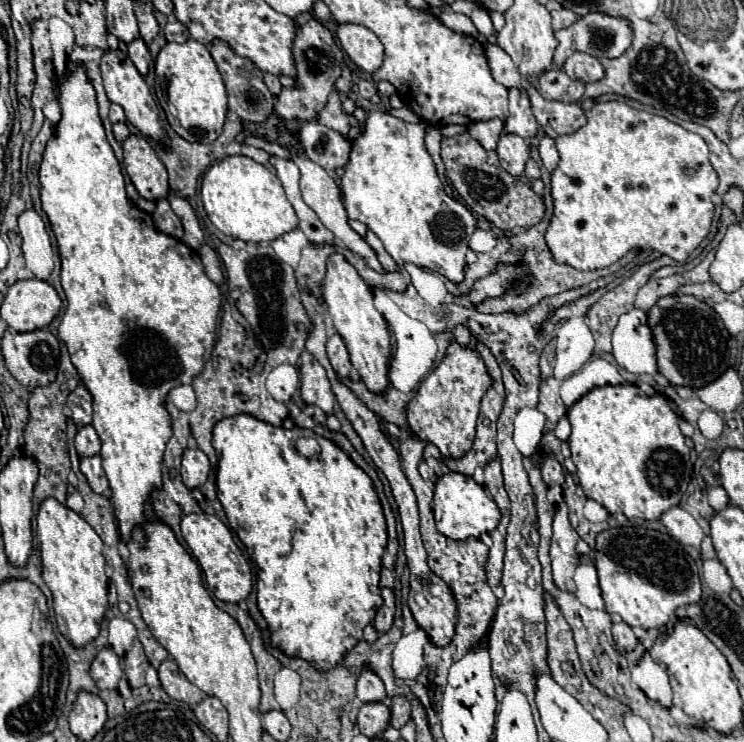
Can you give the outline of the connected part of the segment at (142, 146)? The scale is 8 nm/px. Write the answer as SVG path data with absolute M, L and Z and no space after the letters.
M130 134L124 142L124 166L142 198L160 200L168 196L168 174L162 160L144 136Z

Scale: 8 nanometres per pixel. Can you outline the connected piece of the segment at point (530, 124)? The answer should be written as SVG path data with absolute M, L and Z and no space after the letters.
M510 88L510 116L506 120L504 132L512 132L518 136L534 136L538 130L538 122L532 114L532 106L528 94L520 88Z

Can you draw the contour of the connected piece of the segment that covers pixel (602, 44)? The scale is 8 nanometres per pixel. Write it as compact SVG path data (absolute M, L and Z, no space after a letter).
M590 12L586 16L580 16L572 26L558 30L556 38L558 38L558 48L554 52L554 62L562 66L562 62L574 52L586 52L594 58L618 58L630 48L634 34L628 18L618 18L604 12Z

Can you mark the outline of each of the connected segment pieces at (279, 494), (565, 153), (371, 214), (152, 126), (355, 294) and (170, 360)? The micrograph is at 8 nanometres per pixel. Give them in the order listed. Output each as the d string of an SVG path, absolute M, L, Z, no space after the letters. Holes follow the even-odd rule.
M238 414L238 416L230 416L226 420L220 420L212 432L212 446L214 446L216 456L218 456L218 472L216 472L218 500L222 502L222 508L228 516L228 522L234 528L234 532L238 534L238 538L242 540L242 544L246 544L252 550L252 558L254 558L256 570L258 570L258 582L256 582L258 608L260 608L262 616L266 618L268 628L272 632L272 644L280 646L288 656L298 656L298 658L312 662L320 670L334 668L344 658L344 654L348 650L352 650L362 640L364 626L374 620L376 610L382 606L378 582L380 582L380 562L382 562L382 554L386 550L388 532L386 532L386 518L382 512L382 504L380 504L380 498L374 490L370 476L360 466L356 466L352 462L352 458L344 450L340 450L332 440L318 436L312 430L298 428L298 426L294 426L290 430L284 426L272 426L272 424L266 424L264 420L250 416L250 414ZM300 436L314 436L318 440L318 444L322 446L322 452L318 458L304 460L296 452L294 442Z
M610 100L610 102L602 102L602 104L594 104L588 110L588 122L576 130L574 134L568 136L558 136L556 138L556 146L560 152L560 162L556 166L556 170L552 172L552 200L554 200L554 216L550 218L550 226L546 230L546 244L554 256L554 260L558 260L558 264L570 264L572 268L578 268L582 272L586 270L598 270L598 268L606 268L610 264L614 264L616 260L620 260L628 250L638 248L638 246L648 246L650 250L658 250L660 254L670 256L676 262L684 262L696 248L698 244L708 236L710 232L710 224L712 224L712 216L714 216L714 204L712 204L712 194L718 186L718 176L708 160L708 146L702 140L702 136L684 130L682 126L662 118L662 116L654 116L642 110L634 110L632 106L628 106L626 102L618 102L618 100Z
M368 110L364 134L352 142L350 162L342 174L346 210L352 220L360 220L382 240L398 264L412 262L452 282L462 282L464 256L468 238L476 230L476 218L460 200L444 192L444 184L424 146L424 132L426 122L410 124L386 112Z
M106 50L106 56L102 56L102 62L100 62L100 70L102 70L102 80L104 80L108 98L124 108L126 120L130 124L134 124L144 136L150 136L150 138L162 142L166 132L162 128L157 103L152 100L152 94L150 94L144 78L140 76L140 72L134 68L132 60L128 60L128 56L122 50Z
M332 254L326 264L326 278L322 282L322 298L334 320L336 332L342 336L352 366L372 392L382 392L388 386L388 362L390 362L390 332L384 316L376 310L370 286L360 278L356 268L342 256Z
M70 64L70 68L56 78L56 94L62 118L42 156L40 198L58 240L62 260L60 282L68 300L58 336L66 342L72 364L94 398L92 426L102 442L100 456L112 488L118 532L128 540L132 528L144 522L150 492L162 486L162 454L172 436L164 398L172 388L190 384L210 358L222 298L220 288L204 274L198 254L178 238L160 232L152 216L136 208L126 196L120 162L106 140L98 116L96 92L86 76L86 68L82 68L82 64Z

